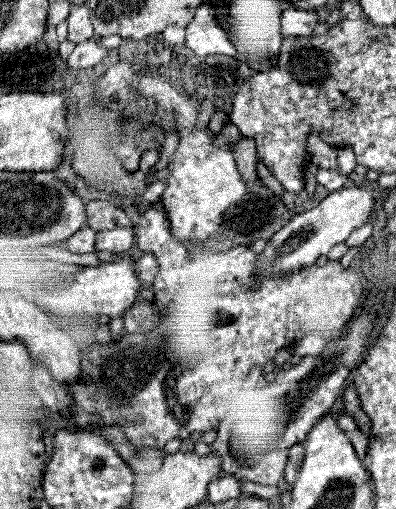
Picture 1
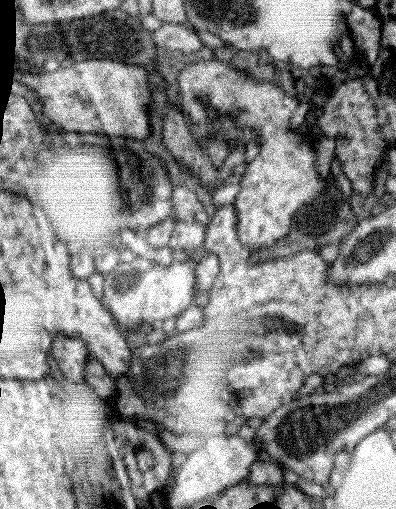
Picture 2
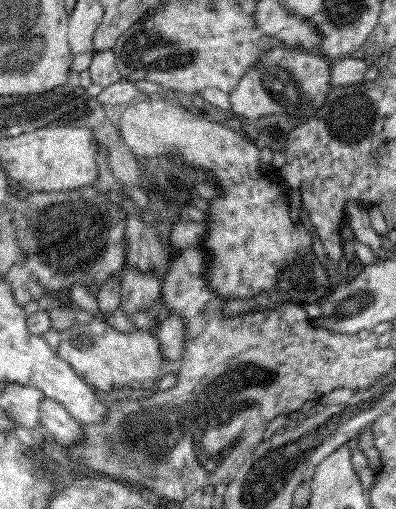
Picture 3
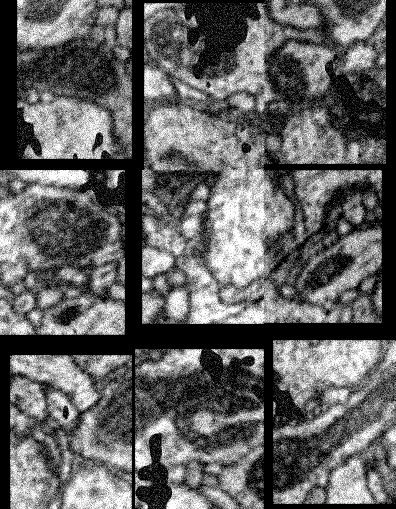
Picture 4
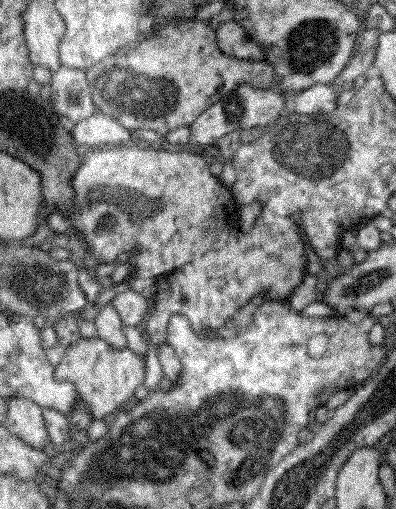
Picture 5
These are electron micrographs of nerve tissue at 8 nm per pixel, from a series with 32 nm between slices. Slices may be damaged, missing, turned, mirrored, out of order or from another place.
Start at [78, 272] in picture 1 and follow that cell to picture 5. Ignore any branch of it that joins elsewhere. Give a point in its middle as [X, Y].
[104, 376]

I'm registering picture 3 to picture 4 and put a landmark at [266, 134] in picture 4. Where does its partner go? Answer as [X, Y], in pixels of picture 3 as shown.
[273, 148]

